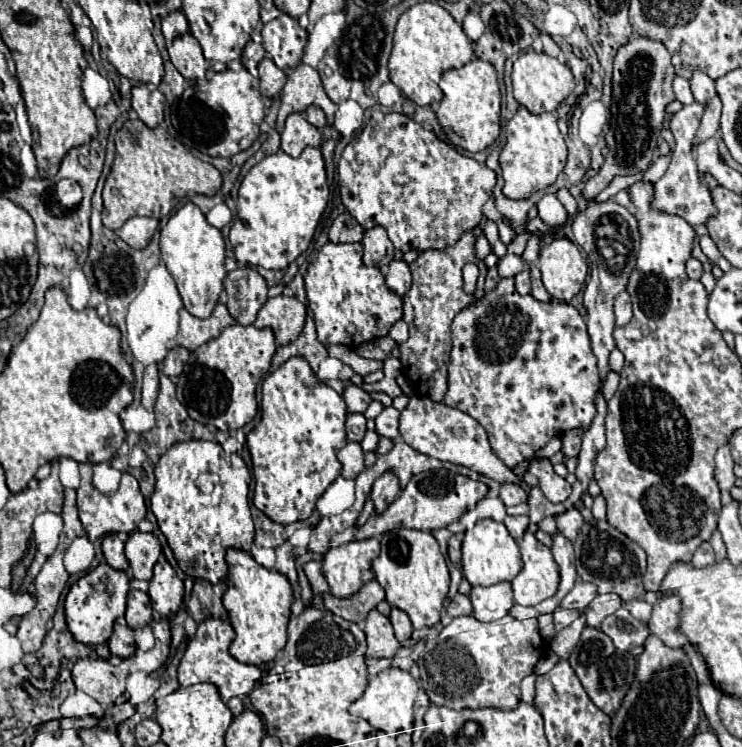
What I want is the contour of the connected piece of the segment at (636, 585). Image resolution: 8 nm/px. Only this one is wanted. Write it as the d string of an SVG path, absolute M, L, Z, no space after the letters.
M589 521L583 525L579 537L575 539L577 555L577 575L587 583L595 583L597 593L617 593L623 603L633 599L645 599L645 589L641 577L645 573L645 551L627 539L621 531L611 527L607 521Z

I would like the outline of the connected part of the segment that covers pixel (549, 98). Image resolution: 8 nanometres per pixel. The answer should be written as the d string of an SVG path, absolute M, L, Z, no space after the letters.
M527 51L513 63L511 79L513 79L515 99L519 101L521 107L525 107L533 115L553 113L561 105L561 101L567 99L571 95L571 91L575 89L575 79L567 65L559 63L557 59L549 57L547 53L535 53L535 51Z

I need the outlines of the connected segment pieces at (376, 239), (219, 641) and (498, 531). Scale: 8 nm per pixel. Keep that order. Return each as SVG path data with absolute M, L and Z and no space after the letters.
M373 227L373 229L367 229L365 235L363 235L363 249L365 249L365 255L363 255L363 263L367 267L387 267L391 263L391 259L395 259L395 249L393 249L393 243L389 241L387 233L383 227Z
M205 619L199 623L197 633L189 639L185 655L179 663L179 683L183 687L197 683L213 683L219 689L221 699L227 703L232 697L248 696L261 679L261 670L255 665L243 665L229 655L229 645L235 639L235 631L227 621L221 619Z
M481 519L473 529L465 533L463 539L463 557L461 557L461 569L465 579L477 587L477 585L495 585L501 581L513 581L519 571L523 569L521 553L513 537L509 535L507 527L503 523L497 523L493 519Z

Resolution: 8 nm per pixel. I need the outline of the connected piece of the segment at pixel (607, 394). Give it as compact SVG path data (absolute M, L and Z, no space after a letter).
M609 371L609 373L607 373L607 379L605 379L605 383L603 383L603 397L605 397L607 401L613 397L617 385L619 385L619 373Z

